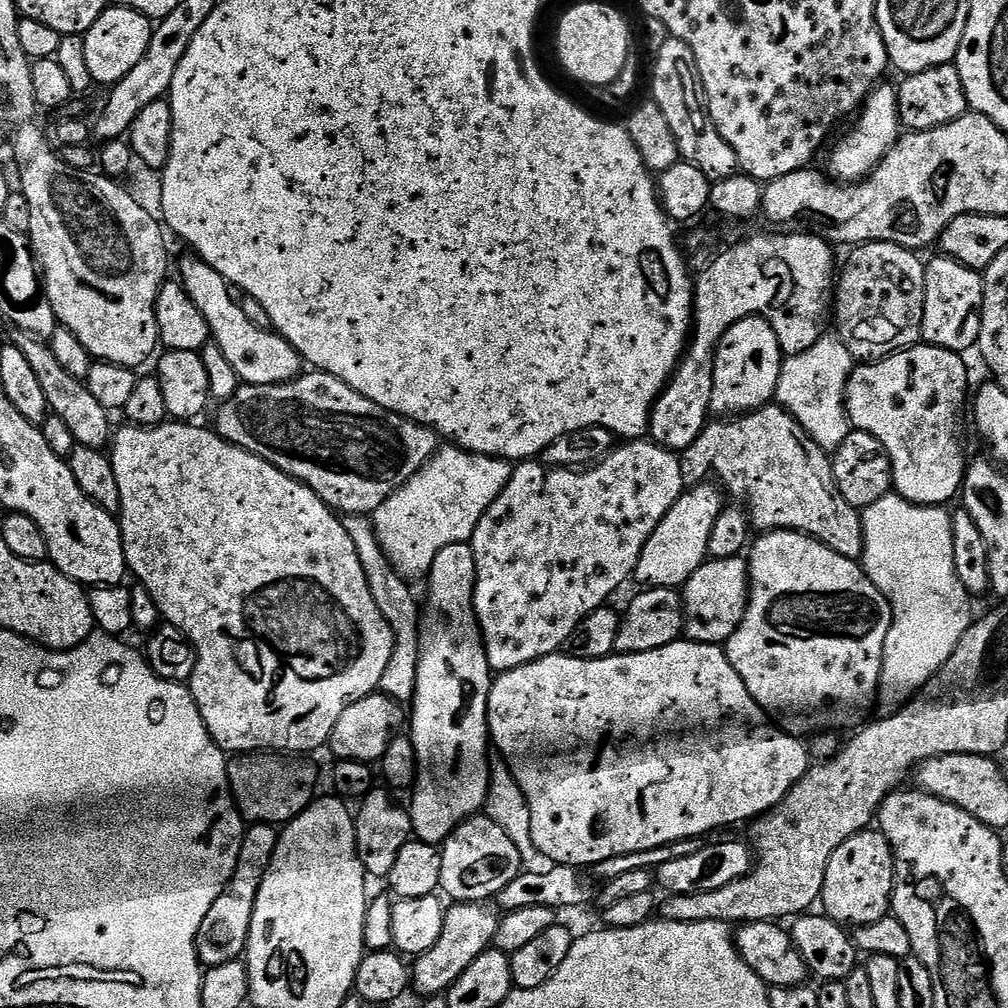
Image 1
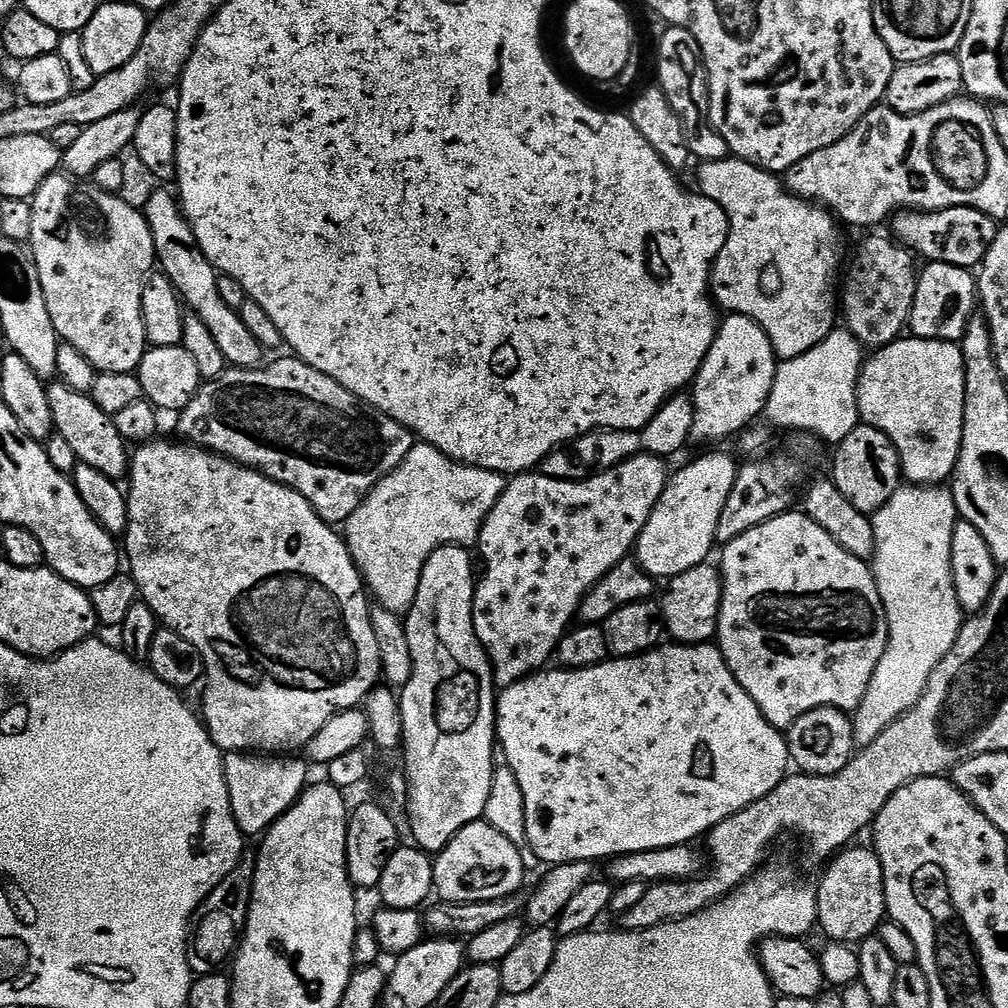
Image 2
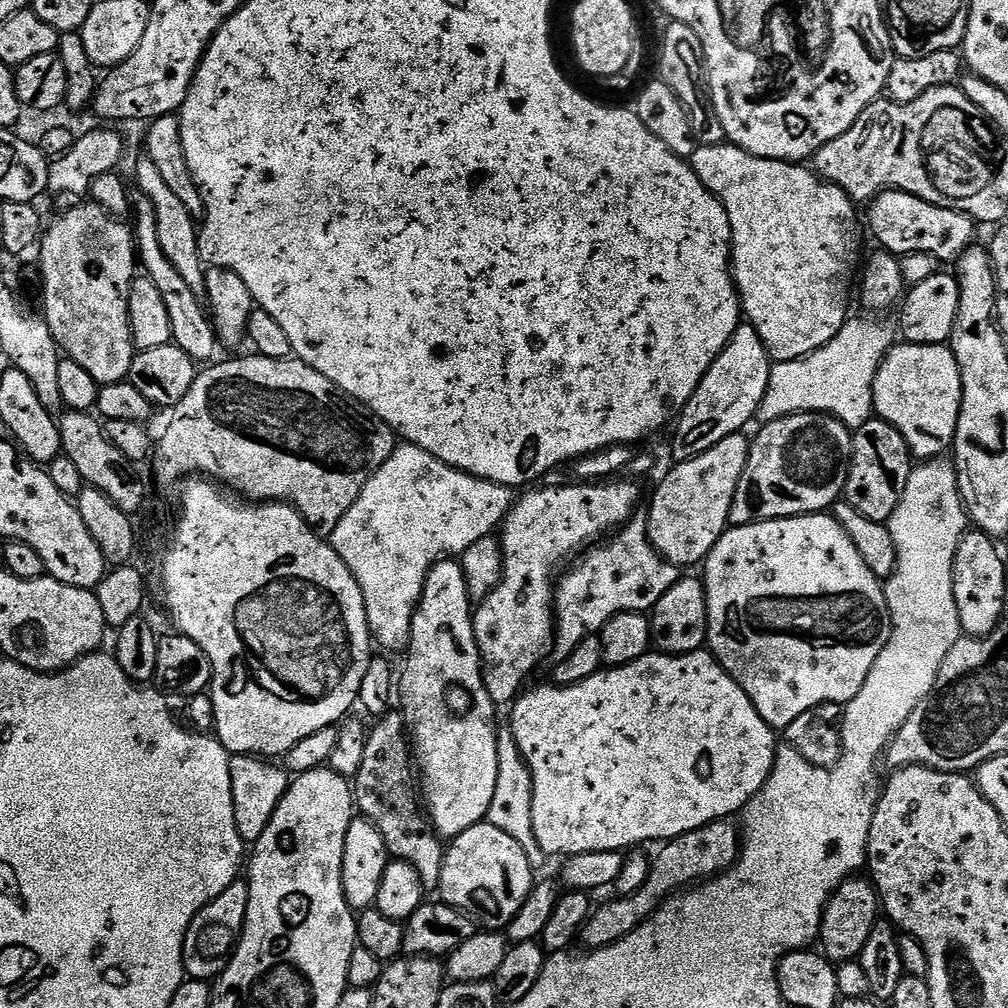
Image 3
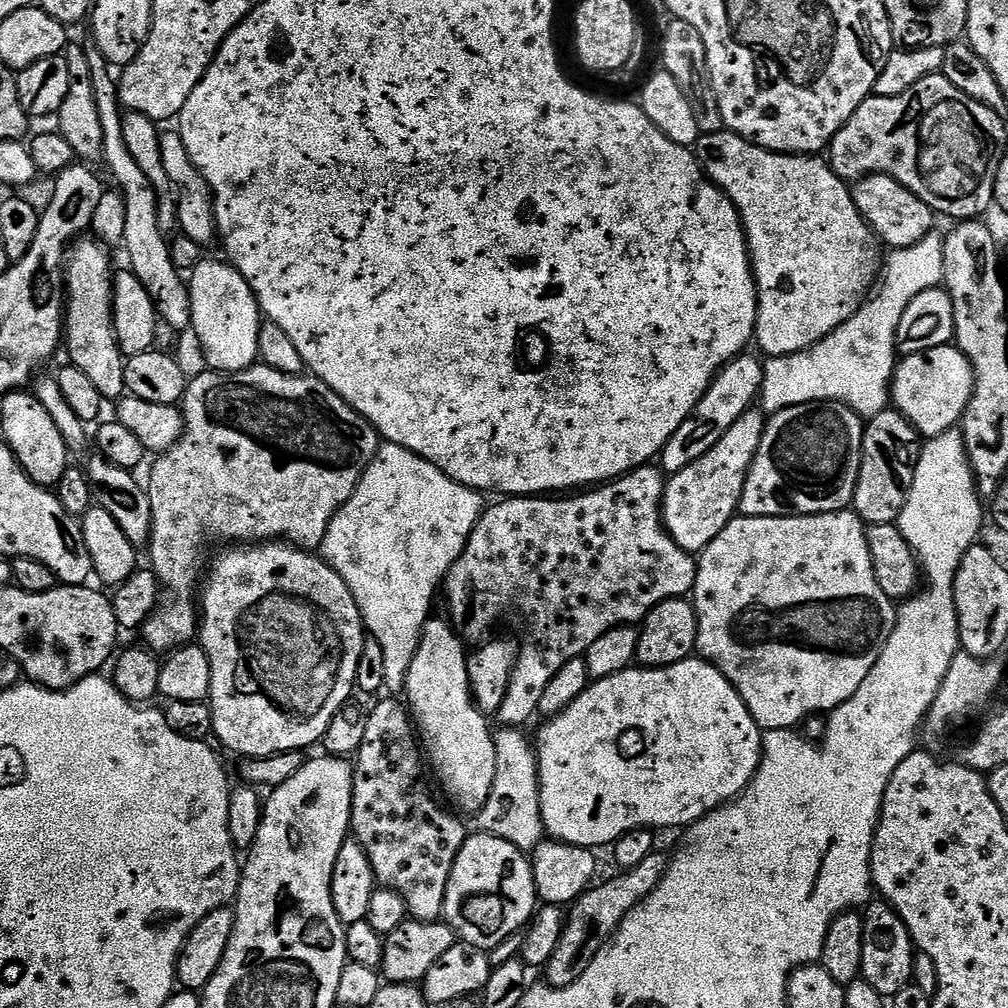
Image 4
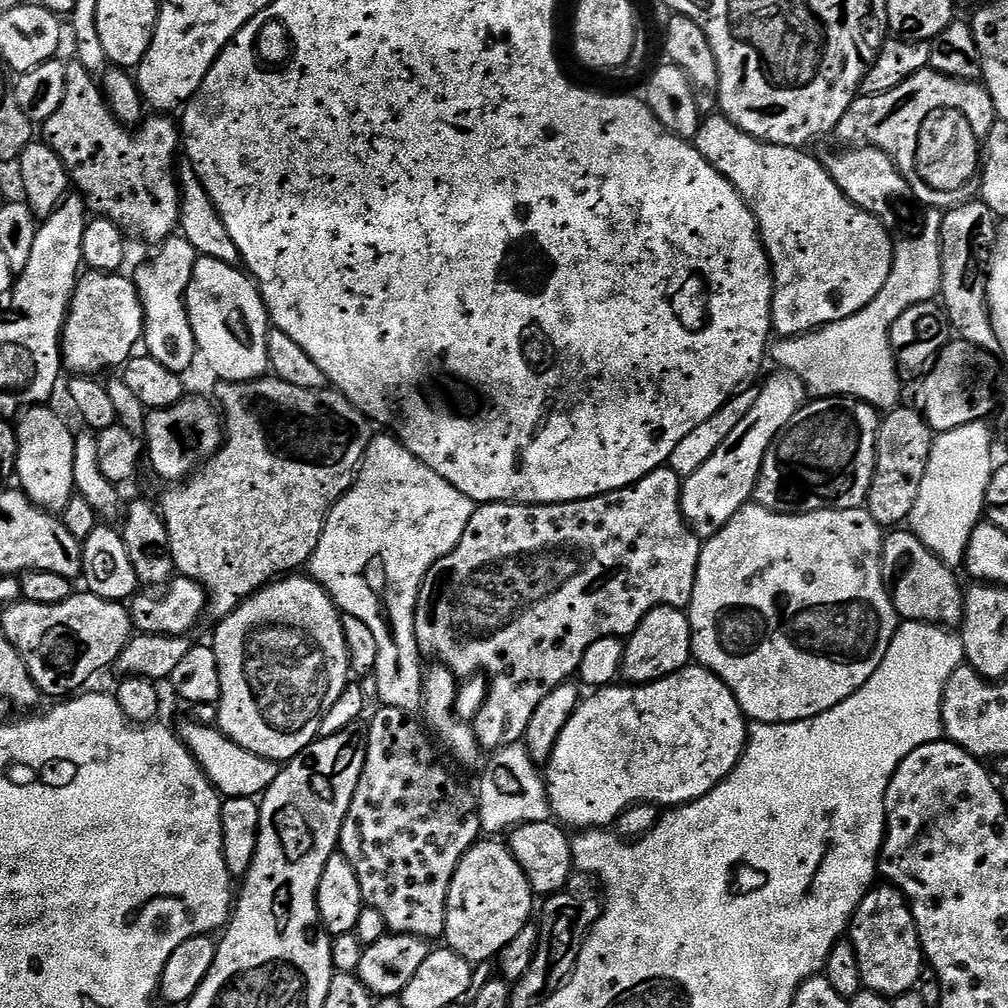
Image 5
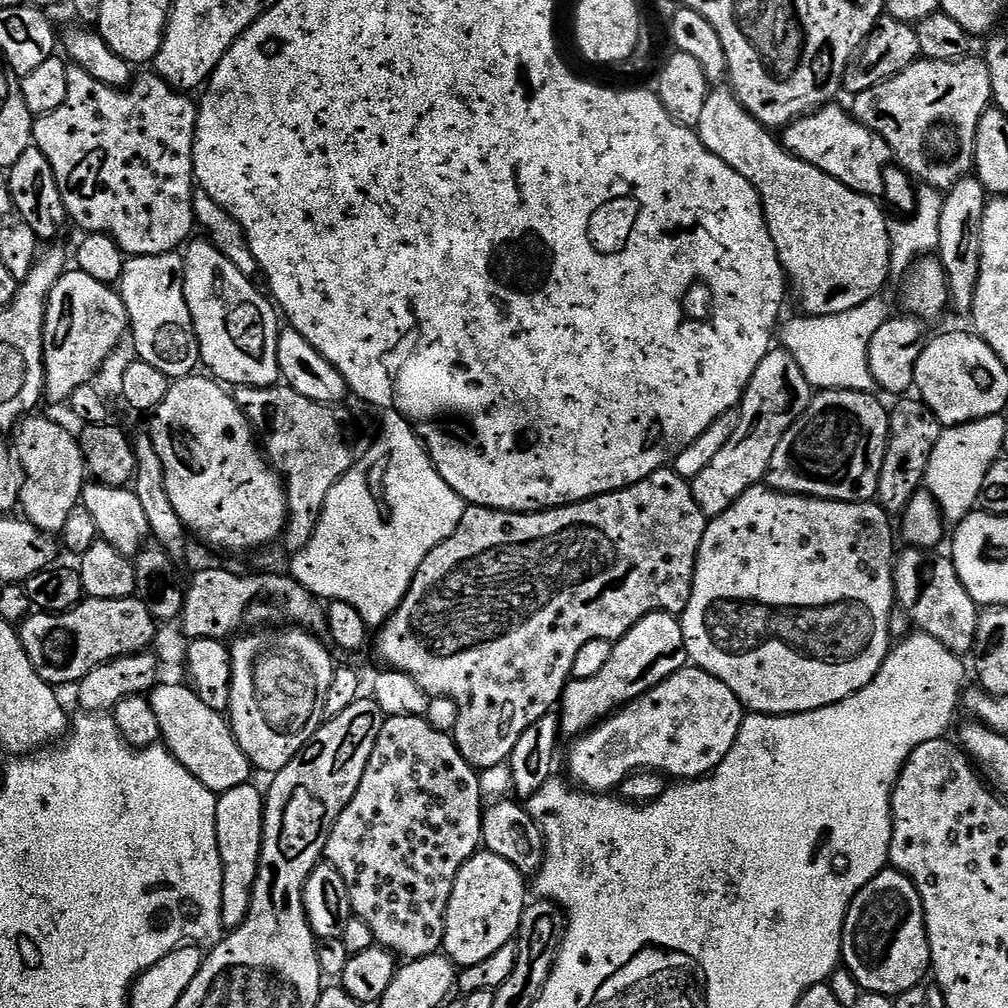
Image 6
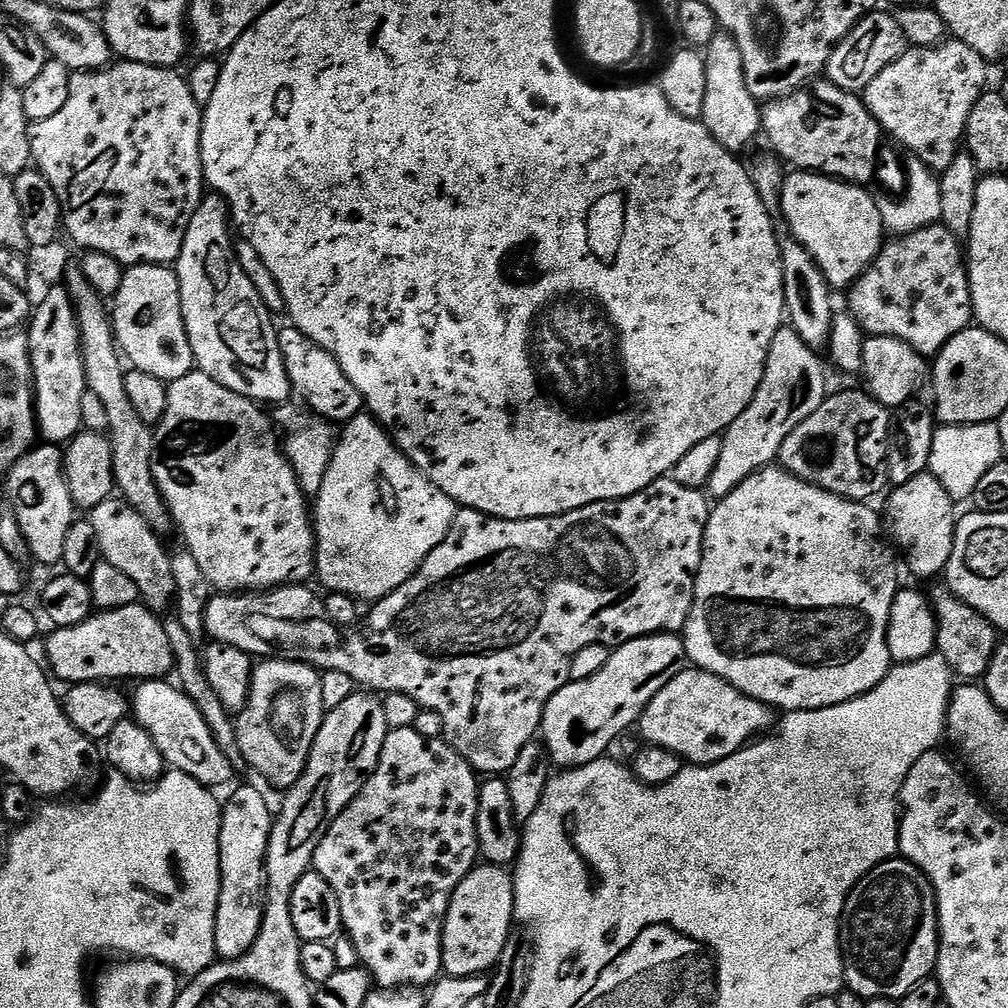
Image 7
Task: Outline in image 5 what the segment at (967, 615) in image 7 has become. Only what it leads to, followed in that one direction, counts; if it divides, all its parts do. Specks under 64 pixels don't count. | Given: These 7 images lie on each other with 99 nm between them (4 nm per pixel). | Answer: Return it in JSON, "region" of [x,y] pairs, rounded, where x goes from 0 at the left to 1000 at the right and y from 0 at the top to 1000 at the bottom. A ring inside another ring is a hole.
{"region":[[[885,526],[878,531],[875,558],[877,574],[883,577],[885,600],[894,616],[914,615],[920,619],[952,621],[956,618],[957,584],[952,584],[941,561],[937,560],[904,526]]]}

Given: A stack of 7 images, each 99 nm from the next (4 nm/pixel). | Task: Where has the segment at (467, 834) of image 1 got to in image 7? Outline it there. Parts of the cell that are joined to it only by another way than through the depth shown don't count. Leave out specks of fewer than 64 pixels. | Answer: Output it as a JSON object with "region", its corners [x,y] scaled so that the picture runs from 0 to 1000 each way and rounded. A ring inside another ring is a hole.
{"region":[[[483,855],[468,862],[468,866],[450,883],[450,891],[440,912],[439,963],[446,968],[474,968],[491,961],[504,930],[510,925],[509,866],[503,860]]]}

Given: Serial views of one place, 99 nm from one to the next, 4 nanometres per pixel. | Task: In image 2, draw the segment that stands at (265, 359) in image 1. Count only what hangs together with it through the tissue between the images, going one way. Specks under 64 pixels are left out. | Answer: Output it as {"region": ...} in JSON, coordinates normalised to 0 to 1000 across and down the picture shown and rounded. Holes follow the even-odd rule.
{"region":[[[155,190],[144,202],[141,209],[147,218],[147,223],[153,236],[153,248],[158,269],[173,284],[179,293],[180,299],[189,313],[194,313],[205,323],[212,339],[220,346],[220,351],[225,355],[231,365],[257,365],[263,360],[264,347],[259,343],[252,331],[244,327],[244,319],[240,319],[237,309],[224,300],[220,300],[220,292],[216,292],[218,274],[214,266],[200,252],[196,236],[183,215],[183,208],[178,197],[167,190]]]}

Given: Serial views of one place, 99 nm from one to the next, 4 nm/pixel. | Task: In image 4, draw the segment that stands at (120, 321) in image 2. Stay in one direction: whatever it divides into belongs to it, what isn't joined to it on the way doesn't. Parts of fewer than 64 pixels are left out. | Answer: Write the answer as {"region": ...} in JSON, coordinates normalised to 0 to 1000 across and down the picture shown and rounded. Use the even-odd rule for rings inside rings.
{"region":[[[79,236],[72,241],[69,247],[69,257],[65,262],[65,309],[63,311],[63,343],[64,346],[67,345],[67,351],[70,355],[68,357],[70,362],[74,365],[81,367],[83,371],[87,375],[89,375],[89,379],[93,380],[93,383],[97,384],[98,389],[105,394],[108,395],[119,395],[122,394],[126,390],[126,384],[124,381],[124,360],[125,355],[122,349],[119,346],[119,342],[116,339],[115,333],[115,320],[113,319],[113,315],[111,314],[111,280],[113,277],[113,265],[111,266],[111,258],[107,255],[108,247],[104,245],[102,241],[96,240],[91,236]]]}

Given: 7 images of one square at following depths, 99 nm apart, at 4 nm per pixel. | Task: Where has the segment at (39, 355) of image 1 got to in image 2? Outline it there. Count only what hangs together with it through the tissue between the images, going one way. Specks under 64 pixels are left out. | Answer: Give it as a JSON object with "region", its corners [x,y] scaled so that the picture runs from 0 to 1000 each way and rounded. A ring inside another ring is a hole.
{"region":[[[59,379],[51,380],[47,386],[53,424],[57,432],[64,435],[72,443],[79,459],[92,462],[93,466],[100,467],[110,476],[117,478],[124,475],[129,463],[129,448],[126,438],[121,436],[111,414],[97,404],[86,390],[69,387]]]}

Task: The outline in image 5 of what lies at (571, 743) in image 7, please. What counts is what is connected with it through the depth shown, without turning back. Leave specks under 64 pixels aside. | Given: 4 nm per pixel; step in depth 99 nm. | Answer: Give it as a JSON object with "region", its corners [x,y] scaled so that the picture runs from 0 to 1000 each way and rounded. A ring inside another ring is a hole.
{"region":[[[650,603],[622,632],[619,641],[617,671],[624,679],[644,679],[675,666],[688,654],[687,622],[682,606],[674,603]]]}

